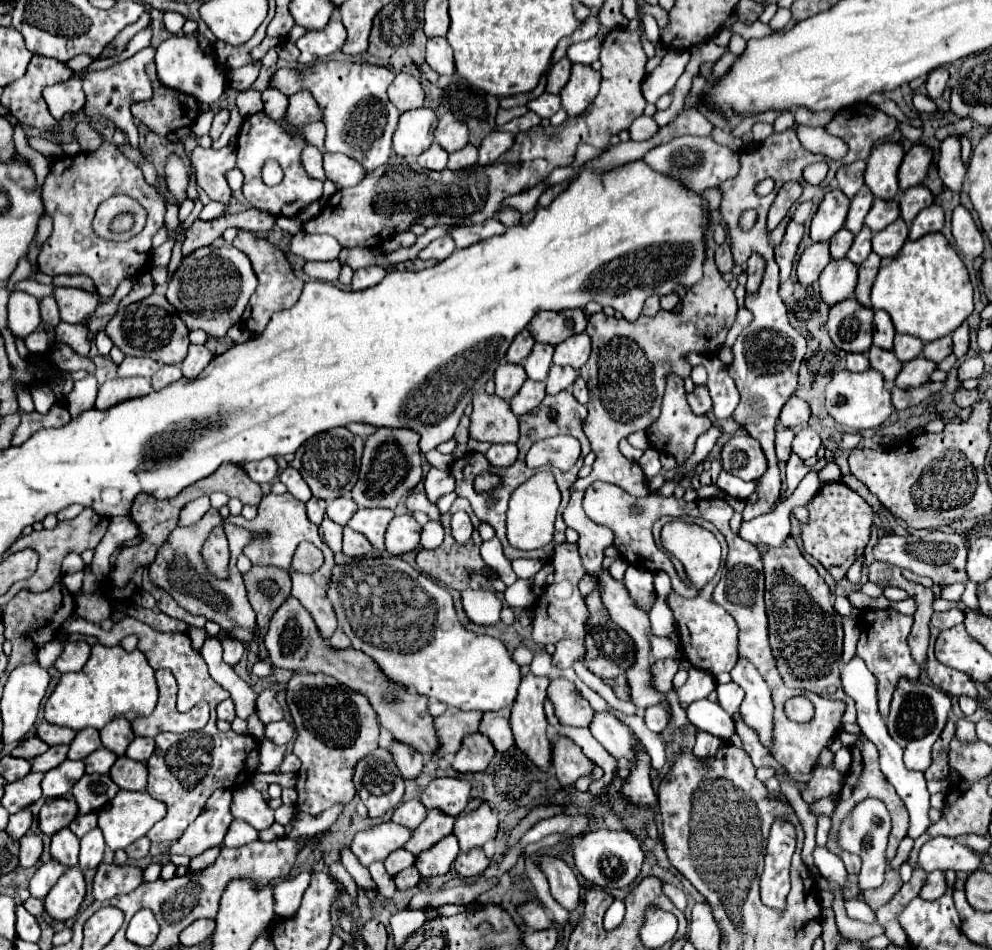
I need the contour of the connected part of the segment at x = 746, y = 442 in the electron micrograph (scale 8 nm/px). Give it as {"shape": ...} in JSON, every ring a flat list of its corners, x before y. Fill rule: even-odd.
{"shape":[[750,435,732,437,722,449,722,469,744,479,756,481,766,471,766,457,760,449,760,443]]}

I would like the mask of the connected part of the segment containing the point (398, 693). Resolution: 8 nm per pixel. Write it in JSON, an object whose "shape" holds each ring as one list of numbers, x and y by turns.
{"shape":[[288,597,274,613,266,633,266,649,270,653,270,661,274,667,306,673,326,673,330,677,336,677,340,683,348,685,356,693,368,697,370,705,378,713,380,725,388,729,394,735,394,739,414,747,420,753,430,753,434,757,436,731,432,725,432,717,428,715,426,697,420,697,418,693,412,693,412,689,404,689,402,685,392,685,390,681,384,681,380,669,376,669,376,663,360,651,354,649,332,651,318,635,318,629,310,613,294,597]]}

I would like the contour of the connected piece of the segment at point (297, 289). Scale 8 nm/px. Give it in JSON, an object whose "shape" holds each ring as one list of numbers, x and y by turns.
{"shape":[[238,231,238,237,234,241,234,247,238,247,240,251,244,251,248,255,248,259,252,261,252,267,254,267,254,273,258,275,258,287,256,291,252,293,250,297,250,317,246,321,246,327,252,331,252,333,262,333,270,321,270,317,276,313,276,311,282,311,282,309,290,309,300,293,302,293,302,285,304,281,298,279,292,269,290,269,290,263,288,259,284,257,284,253,280,249,276,249,274,243,270,243,266,237,258,237,254,233,248,233,248,231]]}

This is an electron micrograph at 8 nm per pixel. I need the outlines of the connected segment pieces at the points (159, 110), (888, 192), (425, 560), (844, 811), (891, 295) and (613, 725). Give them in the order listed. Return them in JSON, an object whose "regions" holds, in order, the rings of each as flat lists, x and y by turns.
{"regions":[[[146,65,146,73,152,79,154,97,146,103,132,105,132,117,140,119,152,133,166,137,182,127,192,127,200,113,200,103,176,89,168,89,158,81,156,65]],[[878,143,864,171,864,181,878,199,894,199,898,193,898,167,904,157,904,147,900,143]],[[474,517,474,533,468,543,460,545,452,537,452,533,444,535,444,541,438,549,420,549,416,555,418,567,428,573,430,577,438,579,450,589,464,591,470,587,470,577,468,571,476,573,492,573,484,561,480,559,480,535,478,535,478,523,480,519]],[[866,741,866,747,852,747,852,769,850,769,848,775,846,775,844,787,842,787,840,797,838,797,838,803,836,803,836,811,834,811,834,815,832,815,832,835,830,835,830,841,828,841,828,849,830,849,832,853,836,853,836,855,844,861,846,871,848,871,850,875,852,875,852,873,858,873,858,869,860,869,860,857,858,857,858,855,852,855,852,853,848,853,848,851,844,851,844,849,838,845,838,841,836,841,836,839,838,839,838,833,836,833,836,831,840,829,842,819,846,819,846,817,854,811,854,807,856,807,860,801,868,799,868,797,876,797,876,799,884,801,886,807,888,807,888,811,890,811,890,815,892,815,892,837,890,837,890,841,888,841,888,851,886,851,888,861,892,861,892,859,896,857,896,851,898,851,900,841,906,837,906,831,908,831,908,811,906,811,906,807,904,807,904,801,896,795,894,787,892,787,892,785,888,783,888,779,882,775,880,763,878,763,878,751,876,751,876,747]],[[928,233,920,241,906,241,896,259,882,259,872,287,872,309,884,309,898,333,934,341,952,333,974,311,968,271,942,233]],[[596,711,590,723,590,733,616,759,626,757,628,761,634,761,634,735,626,725,618,721,612,711]]]}

